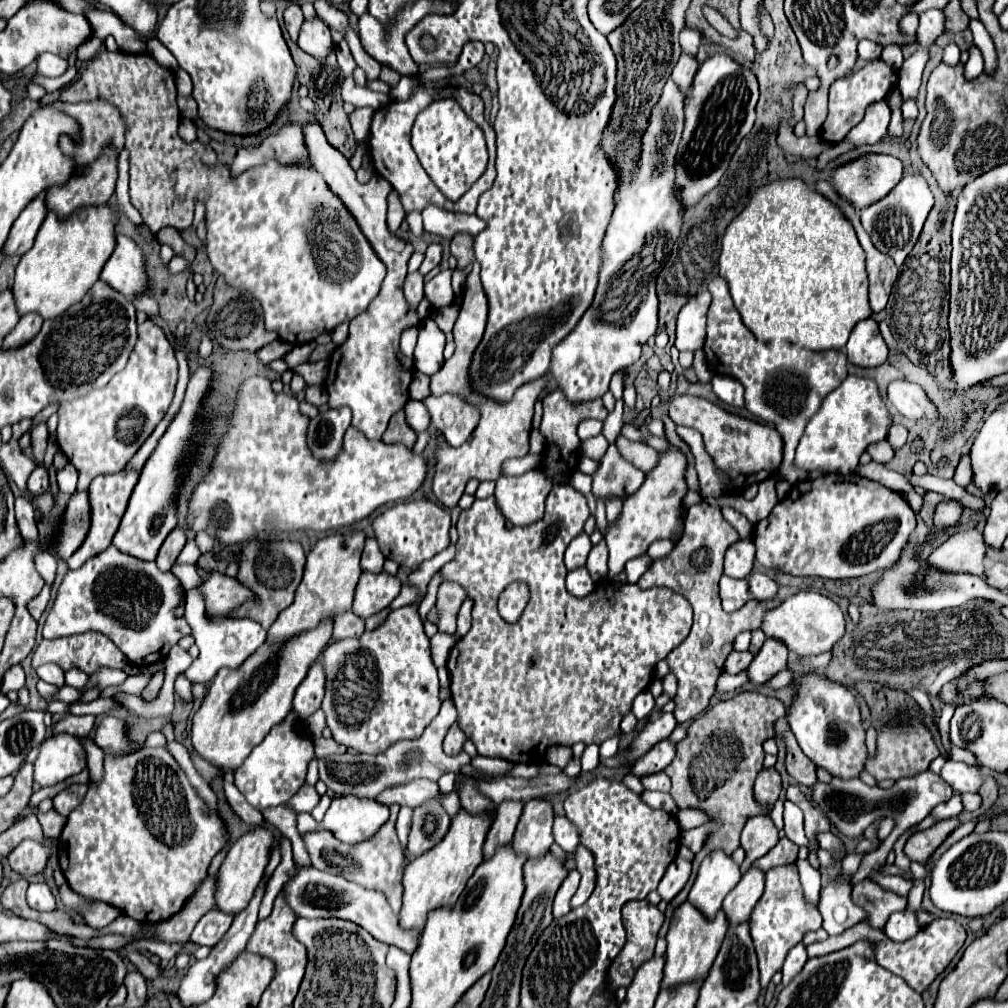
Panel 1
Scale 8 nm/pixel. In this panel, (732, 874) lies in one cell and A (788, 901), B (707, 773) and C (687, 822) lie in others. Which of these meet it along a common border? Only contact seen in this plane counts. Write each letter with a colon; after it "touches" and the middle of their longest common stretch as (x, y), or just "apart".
A: apart
B: touches (712, 851)
C: apart

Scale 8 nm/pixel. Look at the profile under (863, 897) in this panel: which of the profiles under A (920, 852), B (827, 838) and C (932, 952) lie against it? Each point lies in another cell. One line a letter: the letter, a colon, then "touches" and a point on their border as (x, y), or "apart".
A: apart
B: apart
C: touches (873, 926)

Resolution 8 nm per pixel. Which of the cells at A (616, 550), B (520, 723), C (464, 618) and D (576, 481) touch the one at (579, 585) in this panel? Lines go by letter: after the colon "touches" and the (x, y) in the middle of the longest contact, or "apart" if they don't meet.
A: apart
B: touches (574, 595)
C: apart
D: apart

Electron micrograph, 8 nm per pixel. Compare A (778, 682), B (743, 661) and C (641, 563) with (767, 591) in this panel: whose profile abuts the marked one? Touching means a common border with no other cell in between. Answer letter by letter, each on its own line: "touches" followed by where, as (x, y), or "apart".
A: apart
B: apart
C: apart

